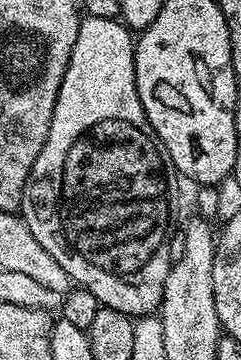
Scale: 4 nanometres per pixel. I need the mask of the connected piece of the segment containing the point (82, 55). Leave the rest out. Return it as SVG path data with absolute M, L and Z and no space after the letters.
M85 16L78 27L78 39L74 39L74 51L70 51L70 63L66 67L66 75L62 75L62 87L58 91L58 99L54 103L54 115L50 119L50 131L46 135L46 143L42 151L38 151L38 159L34 159L34 167L24 184L24 194L20 196L19 216L24 225L46 247L46 251L66 271L69 282L79 288L90 291L94 299L100 301L105 309L122 311L127 317L141 319L147 313L155 314L160 308L160 300L166 287L168 274L168 239L173 232L172 208L180 197L180 189L176 186L178 174L162 139L150 127L150 119L142 107L142 99L138 95L136 86L136 47L133 34L127 25L119 20L102 19Z

